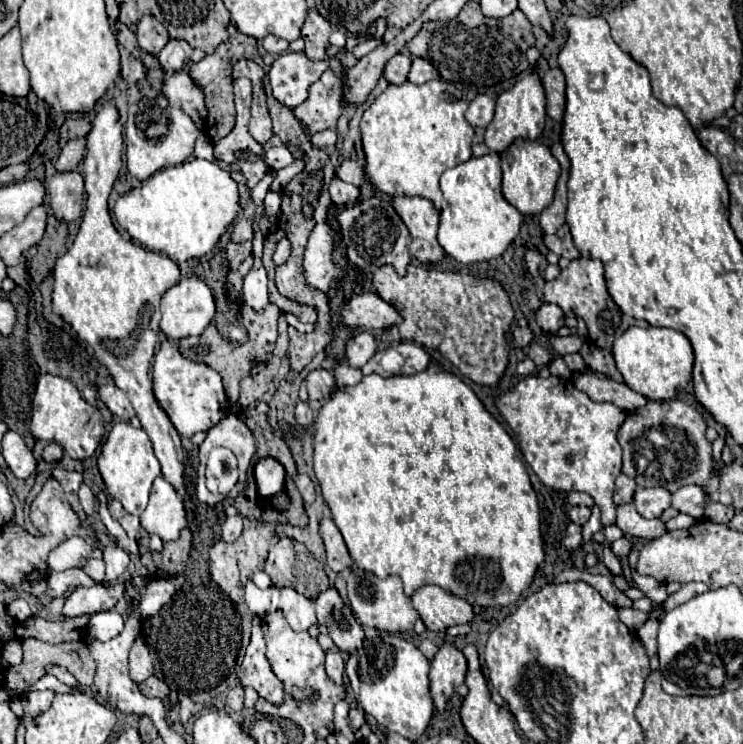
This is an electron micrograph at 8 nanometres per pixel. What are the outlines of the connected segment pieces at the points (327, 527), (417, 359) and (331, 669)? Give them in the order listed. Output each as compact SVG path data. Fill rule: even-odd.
M324 517L320 521L320 535L324 539L324 545L326 545L326 565L332 569L332 571L344 571L348 567L352 567L352 559L350 559L350 553L348 553L348 547L342 539L342 533L338 531L338 527L334 525L332 519Z
M400 343L400 345L396 345L396 349L406 359L406 363L402 367L404 375L414 375L414 373L426 371L428 365L432 363L430 353L416 343Z
M328 651L326 653L326 673L335 684L343 683L343 675L345 670L345 663L340 657L338 651Z

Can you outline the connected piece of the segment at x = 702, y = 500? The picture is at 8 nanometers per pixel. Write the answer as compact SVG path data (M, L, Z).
M686 485L672 493L672 507L678 513L688 513L692 517L702 517L706 507L706 495L698 485Z

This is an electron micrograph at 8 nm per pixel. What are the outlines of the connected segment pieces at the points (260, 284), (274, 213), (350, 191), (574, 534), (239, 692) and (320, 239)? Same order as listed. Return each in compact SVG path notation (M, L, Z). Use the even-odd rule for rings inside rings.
M264 267L252 269L244 277L244 303L254 311L264 311L268 301L268 279Z
M268 193L266 199L264 199L264 211L266 211L266 217L270 221L276 221L278 215L280 215L280 195L278 193Z
M334 177L328 186L329 194L333 203L356 203L358 201L360 190L354 185L344 183L342 179Z
M570 523L568 529L566 529L566 535L564 535L562 543L564 543L564 547L568 551L580 551L580 547L582 547L582 527Z
M238 685L236 689L232 689L226 697L228 705L234 709L234 711L242 711L242 701L244 701L244 689Z
M318 223L306 245L304 253L304 273L308 279L308 285L328 293L330 283L342 275L342 269L332 261L334 241L330 235L330 227L326 223Z

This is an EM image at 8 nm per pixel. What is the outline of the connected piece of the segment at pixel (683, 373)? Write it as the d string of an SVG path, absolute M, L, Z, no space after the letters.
M628 327L612 347L612 355L624 383L652 401L668 401L682 391L692 379L694 353L688 337L666 327Z

